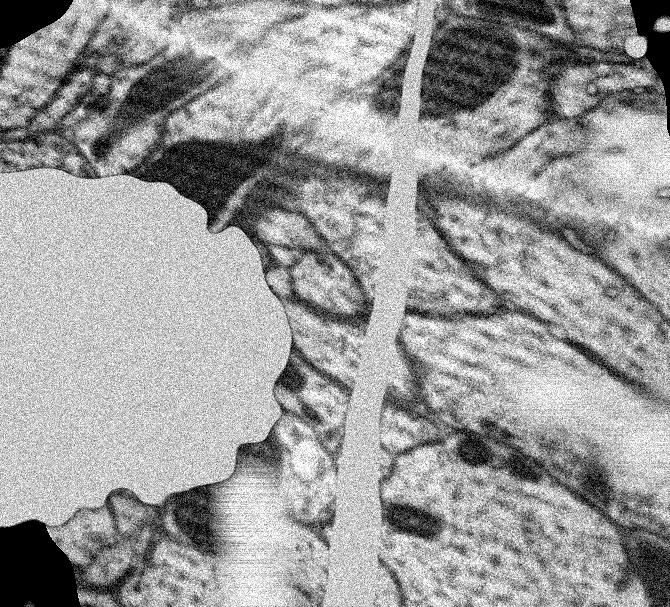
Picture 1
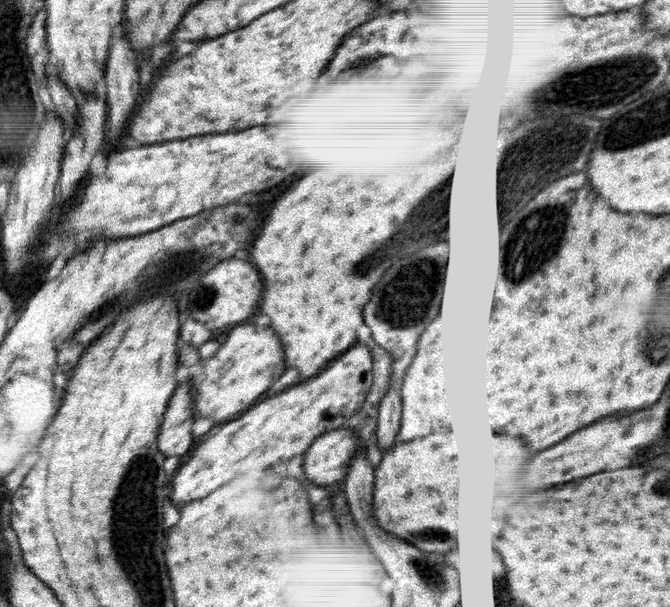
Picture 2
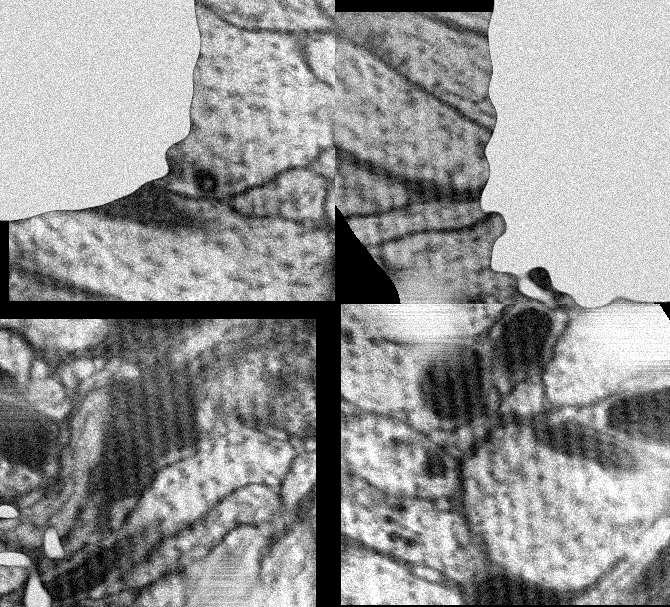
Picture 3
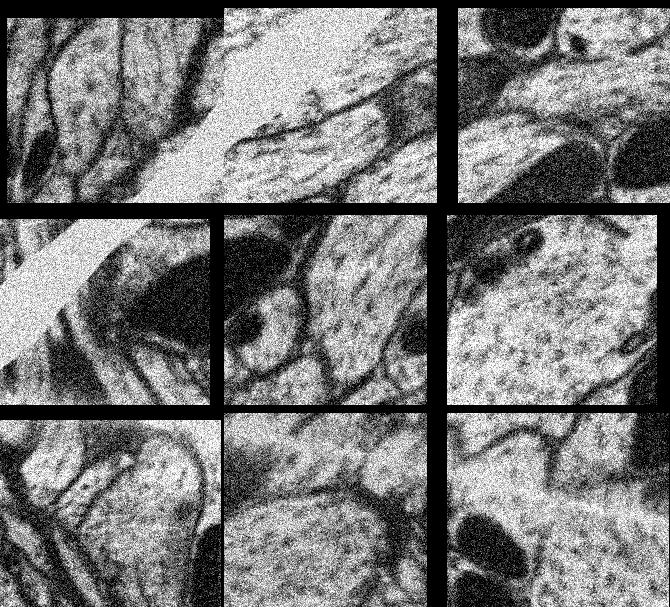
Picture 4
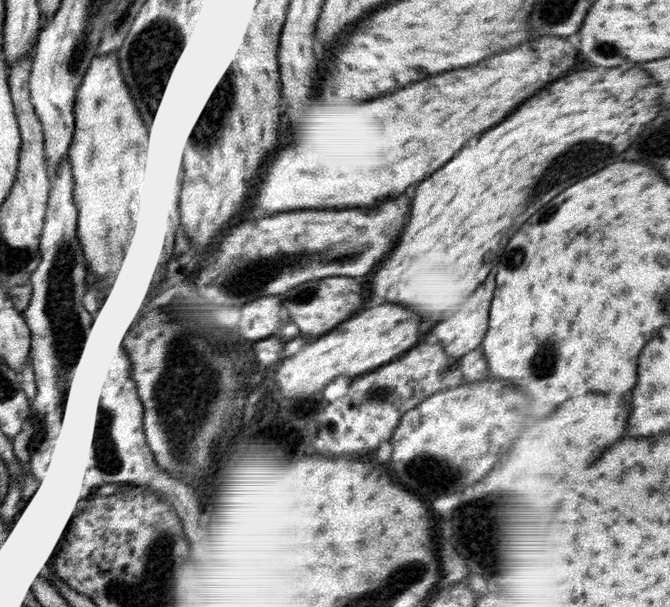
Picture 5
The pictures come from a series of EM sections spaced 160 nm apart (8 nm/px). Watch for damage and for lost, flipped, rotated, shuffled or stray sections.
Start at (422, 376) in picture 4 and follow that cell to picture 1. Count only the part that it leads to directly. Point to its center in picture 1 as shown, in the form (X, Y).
(399, 430)

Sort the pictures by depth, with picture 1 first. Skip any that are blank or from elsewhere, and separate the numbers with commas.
1, 5, 3, 4, 2

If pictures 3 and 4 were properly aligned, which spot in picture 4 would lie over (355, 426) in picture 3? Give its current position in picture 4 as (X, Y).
(471, 437)

